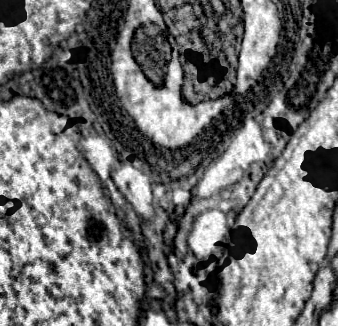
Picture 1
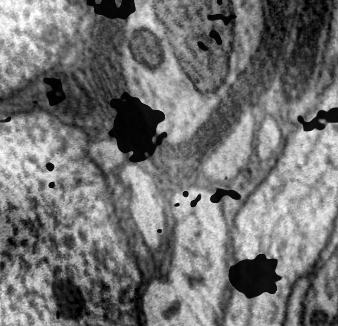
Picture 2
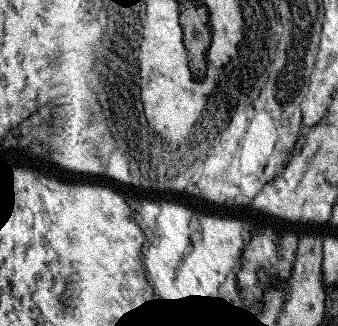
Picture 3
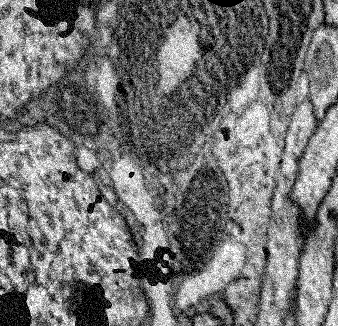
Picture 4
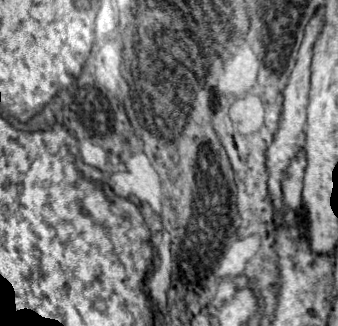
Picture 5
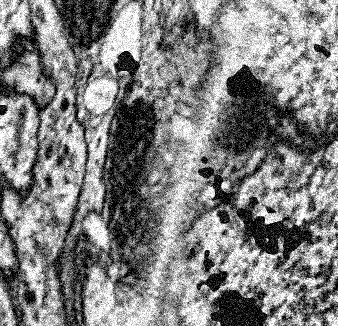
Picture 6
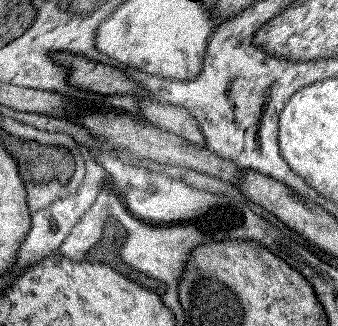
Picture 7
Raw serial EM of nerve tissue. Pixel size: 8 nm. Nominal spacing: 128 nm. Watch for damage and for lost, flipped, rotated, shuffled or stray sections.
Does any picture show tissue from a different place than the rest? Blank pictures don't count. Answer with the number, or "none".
7

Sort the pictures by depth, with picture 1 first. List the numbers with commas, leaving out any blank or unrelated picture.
1, 2, 3, 4, 5, 6

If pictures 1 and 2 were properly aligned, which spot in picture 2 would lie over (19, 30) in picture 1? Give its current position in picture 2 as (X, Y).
(17, 33)

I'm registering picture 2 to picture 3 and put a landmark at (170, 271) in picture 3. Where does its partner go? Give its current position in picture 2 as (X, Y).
(162, 309)

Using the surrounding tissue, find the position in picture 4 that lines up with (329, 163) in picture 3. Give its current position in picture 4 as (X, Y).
(331, 152)

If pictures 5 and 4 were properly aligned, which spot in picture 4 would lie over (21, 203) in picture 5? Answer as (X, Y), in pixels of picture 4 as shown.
(27, 200)

